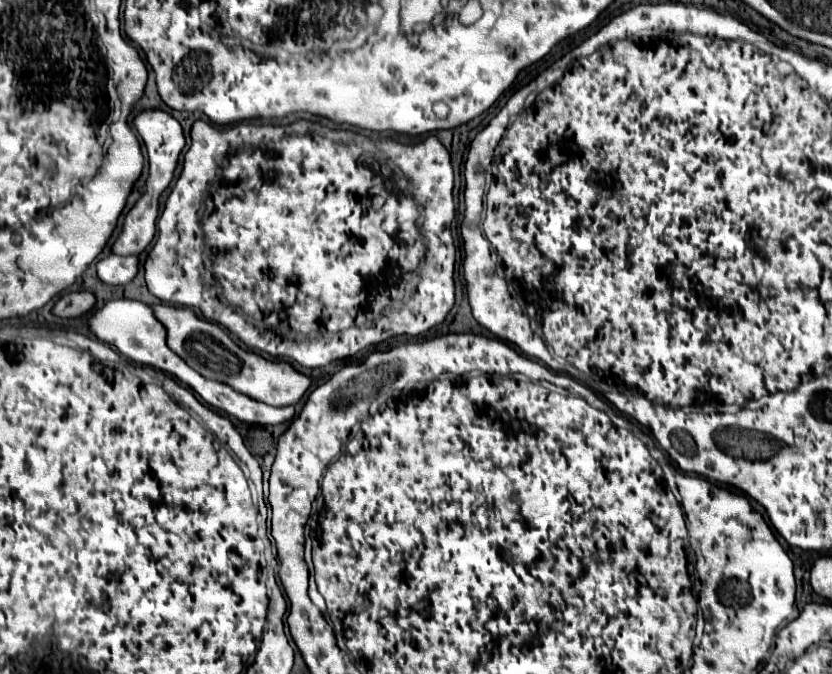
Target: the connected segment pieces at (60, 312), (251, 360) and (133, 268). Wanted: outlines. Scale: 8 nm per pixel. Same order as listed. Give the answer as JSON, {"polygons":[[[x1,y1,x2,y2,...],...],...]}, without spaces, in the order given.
{"polygons":[[[74,291,74,293,66,293,62,295,56,303,52,313,62,317,62,319,72,319,72,317,80,317,82,313,90,311,94,305,94,295,88,291]],[[152,305,156,319,168,331,168,347,178,353,192,369,196,369,206,379,214,379,230,385,234,391,248,395,256,401,262,401,272,407,288,407,296,405,302,395,310,387,310,379,298,371,294,371,286,361,264,359,262,355,242,349,236,345,230,335,216,323,198,319,196,313,188,307,172,307,172,305]],[[108,255,106,259,98,261,96,273,98,273,98,279,106,285,126,285,138,273,138,257]]]}

